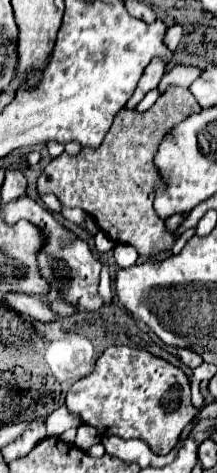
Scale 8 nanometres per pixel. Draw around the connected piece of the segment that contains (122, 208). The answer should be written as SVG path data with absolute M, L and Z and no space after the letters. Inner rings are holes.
M171 87L145 113L121 109L99 147L81 149L77 155L61 153L41 173L37 191L53 193L65 207L87 211L111 241L133 245L139 255L163 253L173 247L175 235L165 231L165 221L159 219L153 209L153 187L159 175L151 159L169 129L197 111L201 111L201 107L195 97L189 89L181 87Z

